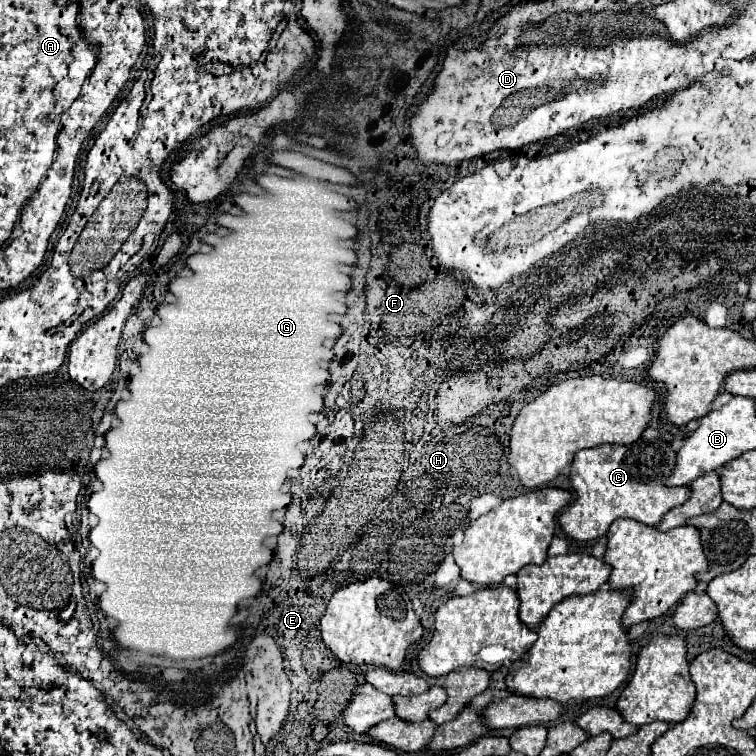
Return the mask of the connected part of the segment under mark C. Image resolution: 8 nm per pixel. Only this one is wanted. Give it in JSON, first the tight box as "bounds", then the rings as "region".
{"bounds":[559,440,691,540],"region":[[[637,440],[627,446],[603,444],[579,450],[571,464],[571,484],[575,500],[561,512],[559,522],[567,536],[575,540],[597,540],[617,518],[631,518],[657,526],[661,516],[683,504],[691,496],[689,486],[667,486],[665,480],[675,470],[677,452],[661,440]]]}

